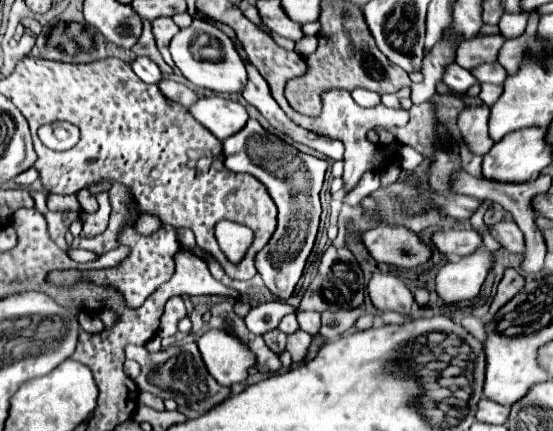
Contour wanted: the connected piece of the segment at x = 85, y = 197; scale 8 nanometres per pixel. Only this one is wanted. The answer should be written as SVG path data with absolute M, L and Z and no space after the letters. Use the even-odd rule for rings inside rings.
M82 189L77 193L77 198L80 204L82 211L88 211L88 213L92 213L92 211L97 211L98 202L93 194L90 193L88 189Z

